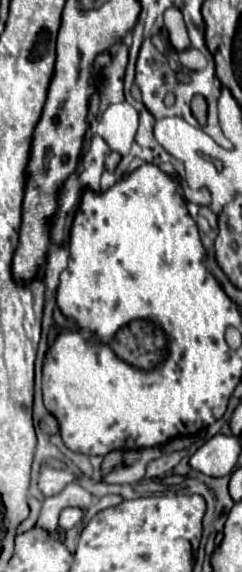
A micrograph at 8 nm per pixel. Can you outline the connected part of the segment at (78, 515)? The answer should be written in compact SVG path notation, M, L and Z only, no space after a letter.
M68 507L60 513L60 527L62 529L72 529L80 523L80 519L82 519L82 511L76 509L76 507Z

